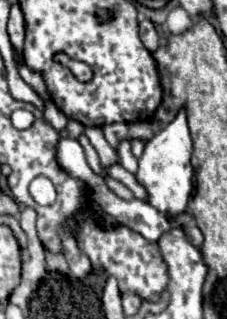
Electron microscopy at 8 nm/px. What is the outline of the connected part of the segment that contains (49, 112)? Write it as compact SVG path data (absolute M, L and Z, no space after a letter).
M44 102L44 118L56 128L56 130L62 130L62 128L66 128L66 122L68 122L68 118L56 108L56 104L54 102Z

